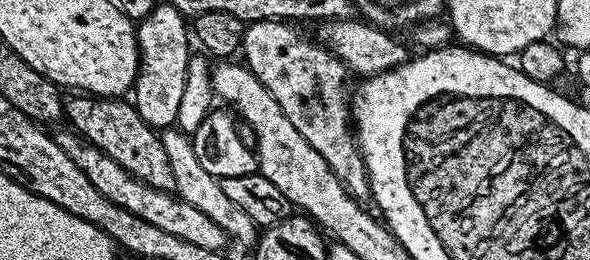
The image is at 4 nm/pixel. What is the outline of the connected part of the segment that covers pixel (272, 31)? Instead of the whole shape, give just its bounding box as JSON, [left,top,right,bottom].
[242,21,370,199]

